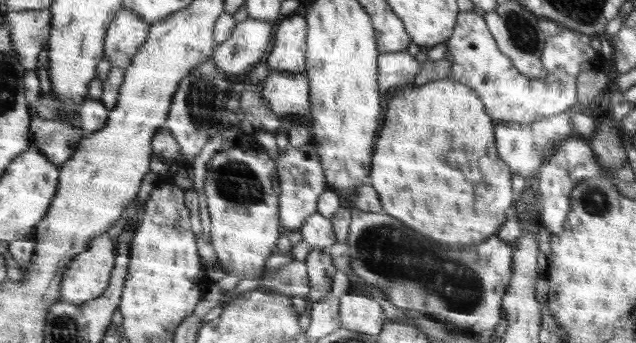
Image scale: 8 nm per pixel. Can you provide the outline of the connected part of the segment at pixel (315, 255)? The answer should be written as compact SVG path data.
M312 248L306 262L309 284L316 298L324 298L331 291L333 277L337 269L328 249Z

